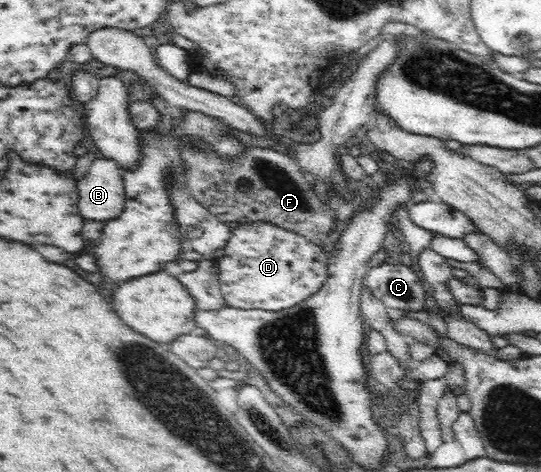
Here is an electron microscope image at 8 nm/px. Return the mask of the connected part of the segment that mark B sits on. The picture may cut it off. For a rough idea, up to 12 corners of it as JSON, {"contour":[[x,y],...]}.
{"contour":[[99,155],[76,180],[75,206],[87,221],[118,218],[123,172]]}

